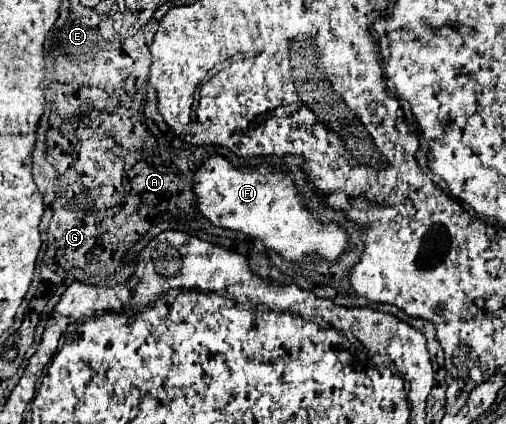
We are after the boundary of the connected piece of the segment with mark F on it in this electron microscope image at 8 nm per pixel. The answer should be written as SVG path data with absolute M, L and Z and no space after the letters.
M214 155L194 175L200 213L216 227L242 231L274 249L288 261L298 261L306 253L318 253L326 261L336 261L348 249L348 235L336 225L322 225L304 209L292 179L282 173L270 173L270 165L258 169L236 169L230 161Z

